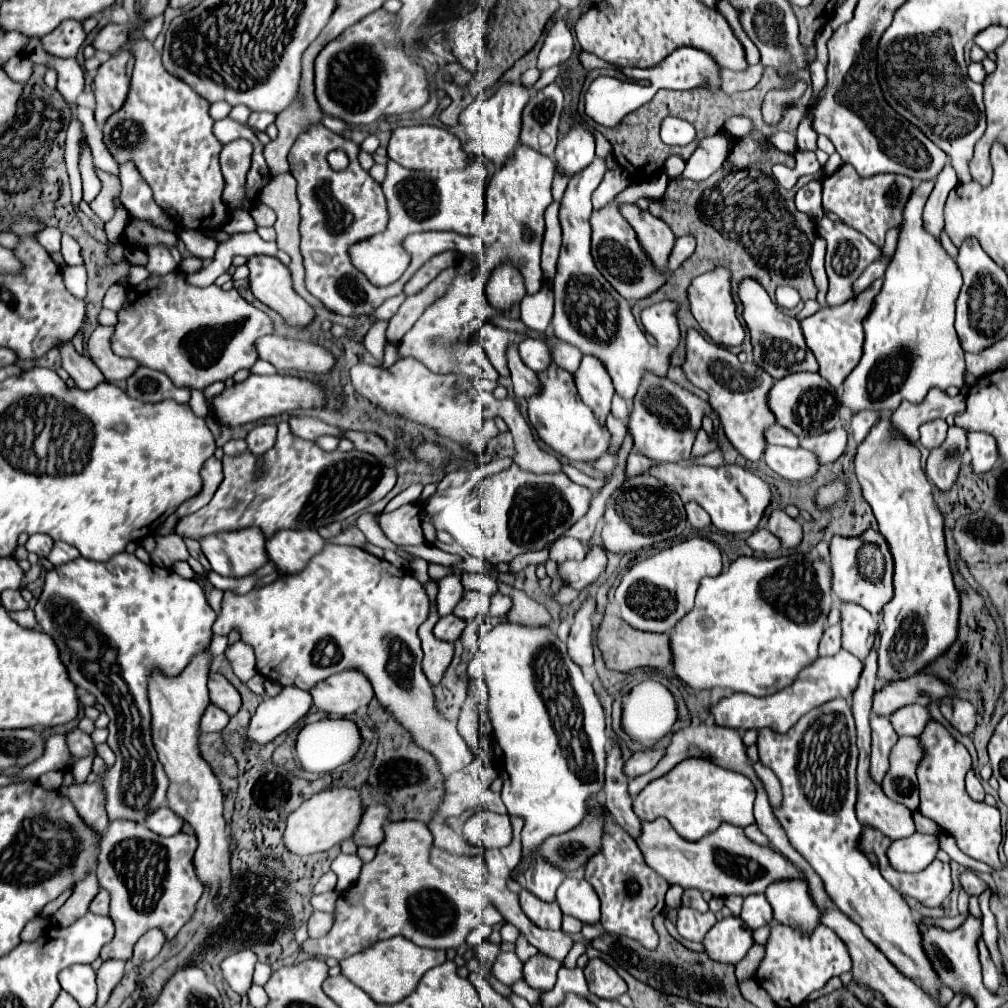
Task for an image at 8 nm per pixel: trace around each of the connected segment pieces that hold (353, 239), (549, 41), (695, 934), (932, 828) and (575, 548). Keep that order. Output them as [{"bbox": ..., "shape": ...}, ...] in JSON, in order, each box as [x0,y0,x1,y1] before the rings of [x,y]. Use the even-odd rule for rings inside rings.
[{"bbox":[289,126,483,318],"shape":[[[309,126],[309,128],[305,128],[305,132],[301,132],[301,136],[295,140],[295,144],[293,144],[291,152],[289,152],[289,166],[291,166],[291,174],[297,180],[297,198],[301,202],[301,254],[303,254],[303,260],[305,260],[305,286],[307,286],[309,294],[315,296],[329,312],[335,312],[335,314],[341,314],[341,316],[353,316],[353,318],[369,316],[369,314],[375,312],[375,308],[379,308],[383,304],[385,298],[397,296],[403,290],[405,282],[431,256],[441,254],[445,250],[457,250],[461,254],[481,254],[483,252],[481,240],[473,238],[473,236],[463,236],[463,234],[457,234],[457,232],[421,232],[421,234],[415,234],[415,236],[405,240],[405,250],[411,256],[411,264],[405,270],[405,274],[397,282],[393,282],[391,286],[377,288],[377,286],[369,284],[369,280],[353,266],[353,262],[349,258],[349,248],[353,244],[357,244],[361,240],[367,240],[367,238],[371,238],[371,236],[385,230],[387,208],[385,208],[385,196],[383,196],[381,184],[377,184],[369,176],[369,172],[361,168],[359,158],[357,158],[359,152],[361,152],[359,144],[349,142],[347,138],[327,130],[325,126]],[[337,148],[343,148],[347,152],[347,156],[349,156],[349,166],[345,170],[341,170],[341,172],[335,172],[327,162],[327,154],[331,150],[337,150]]]},{"bbox":[537,20,575,72],"shape":[[[557,20],[553,24],[553,28],[549,28],[545,44],[539,52],[539,60],[537,60],[539,72],[543,72],[555,64],[567,62],[569,56],[573,54],[573,50],[575,50],[575,40],[573,40],[571,30],[567,28],[567,24],[563,20]]]},{"bbox":[677,908,717,942],"shape":[[[679,908],[677,930],[683,938],[701,942],[705,938],[705,934],[715,926],[715,922],[717,922],[717,918],[711,910],[701,914],[701,912],[691,910],[691,908]]]},{"bbox":[913,812,945,834],"shape":[[[915,812],[913,814],[913,820],[915,820],[915,826],[917,826],[917,832],[923,832],[923,834],[945,834],[945,830],[941,826],[937,826],[933,820],[921,816],[921,812]]]},{"bbox":[549,536,587,564],"shape":[[[561,536],[549,546],[549,558],[555,560],[557,564],[563,564],[567,560],[585,558],[585,552],[587,548],[577,538],[571,538],[571,536]]]}]

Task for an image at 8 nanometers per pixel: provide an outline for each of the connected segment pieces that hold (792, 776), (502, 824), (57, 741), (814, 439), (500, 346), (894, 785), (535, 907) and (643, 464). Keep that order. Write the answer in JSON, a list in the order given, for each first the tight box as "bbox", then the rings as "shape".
[{"bbox":[757,698,943,1002],"shape":[[[839,698],[819,708],[813,708],[813,712],[805,714],[787,734],[777,734],[771,728],[761,728],[757,746],[759,746],[761,762],[769,766],[781,780],[783,804],[779,810],[773,810],[773,812],[779,818],[781,826],[785,828],[793,848],[821,876],[827,894],[839,906],[839,910],[845,912],[855,924],[863,928],[863,934],[889,958],[889,962],[893,962],[895,968],[899,968],[899,972],[905,978],[915,980],[915,984],[919,984],[933,1000],[939,1002],[939,990],[943,984],[925,956],[925,948],[921,944],[921,930],[909,906],[905,904],[903,896],[897,890],[893,890],[891,884],[881,876],[879,868],[871,866],[867,856],[857,850],[857,840],[861,834],[861,824],[855,816],[857,746],[855,746],[855,724],[853,724],[849,704],[843,698]]]},{"bbox":[463,810,511,848],"shape":[[[479,810],[465,820],[463,840],[479,848],[503,848],[511,842],[511,820],[507,814]]]},{"bbox":[13,734,73,780],"shape":[[[65,734],[49,736],[45,754],[39,760],[35,760],[33,764],[29,764],[23,770],[19,770],[13,778],[21,778],[21,780],[35,778],[37,780],[43,772],[49,772],[49,770],[65,770],[65,766],[69,766],[69,760],[71,758],[73,758],[73,754],[69,752],[69,748],[65,748]]]},{"bbox":[801,428,847,464],"shape":[[[839,428],[833,432],[825,432],[821,436],[809,436],[801,440],[801,446],[815,452],[821,460],[821,464],[827,462],[835,462],[841,458],[841,454],[845,454],[847,450],[847,430]]]},{"bbox":[479,324,511,376],"shape":[[[485,324],[479,330],[479,338],[483,342],[483,348],[485,348],[493,368],[499,372],[499,376],[509,376],[507,360],[505,360],[505,348],[507,348],[507,344],[511,340],[511,334],[501,330],[501,328],[495,328],[491,324]]]},{"bbox":[883,736,925,812],"shape":[[[903,736],[891,752],[891,768],[883,780],[883,792],[893,802],[905,804],[911,812],[917,810],[919,792],[917,792],[917,768],[925,758],[921,740]]]},{"bbox":[511,884,561,930],"shape":[[[513,884],[511,890],[519,894],[523,912],[539,928],[551,928],[551,930],[559,930],[561,928],[561,908],[557,908],[557,902],[545,904],[543,900],[537,900],[537,896],[533,896],[531,892],[525,892],[525,888],[519,888],[517,884]]]},{"bbox":[625,452,655,478],"shape":[[[631,452],[631,454],[627,456],[627,462],[625,462],[625,478],[635,476],[635,474],[643,474],[643,472],[647,472],[653,464],[655,464],[653,460],[649,460],[649,458],[645,458],[645,456],[639,456],[637,452]]]}]

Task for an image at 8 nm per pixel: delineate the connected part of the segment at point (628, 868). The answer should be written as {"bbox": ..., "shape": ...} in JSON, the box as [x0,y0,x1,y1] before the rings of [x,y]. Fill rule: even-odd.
{"bbox":[585,796,669,950],"shape":[[[591,796],[587,804],[587,814],[597,816],[597,820],[605,820],[605,840],[601,840],[601,852],[597,856],[591,856],[585,864],[585,880],[595,888],[599,900],[601,900],[601,926],[609,934],[621,934],[629,936],[637,942],[641,942],[645,948],[653,950],[659,944],[659,936],[653,928],[653,918],[657,912],[663,912],[665,908],[665,892],[669,888],[667,880],[659,876],[655,870],[651,870],[635,844],[635,840],[629,840],[617,824],[613,824],[613,818],[609,816],[609,810],[601,804],[599,796]],[[629,878],[635,878],[641,884],[641,892],[637,898],[627,896],[625,882]]]}

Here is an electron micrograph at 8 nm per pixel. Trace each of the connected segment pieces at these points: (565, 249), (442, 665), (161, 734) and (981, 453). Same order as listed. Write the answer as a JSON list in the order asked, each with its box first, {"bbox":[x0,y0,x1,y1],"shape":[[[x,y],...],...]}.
[{"bbox":[551,158,671,402],"shape":[[[595,158],[583,172],[573,176],[567,184],[561,200],[559,220],[563,228],[563,246],[557,262],[557,274],[553,280],[555,314],[551,320],[553,336],[579,348],[583,354],[597,356],[605,362],[605,368],[613,380],[615,392],[631,402],[645,370],[665,376],[671,362],[671,352],[657,352],[645,338],[645,332],[637,326],[631,304],[619,296],[619,292],[601,276],[591,256],[591,192],[603,180],[607,172],[605,160]]]},{"bbox":[419,600,453,684],"shape":[[[435,600],[431,602],[431,614],[429,618],[421,624],[419,628],[419,638],[421,638],[421,646],[423,646],[423,672],[427,676],[427,680],[431,684],[437,684],[445,672],[445,668],[449,666],[451,658],[453,658],[453,644],[451,642],[443,642],[433,638],[433,626],[437,624],[439,614],[437,614],[437,604]]]},{"bbox":[149,652,233,894],"shape":[[[209,652],[199,654],[191,660],[189,668],[175,678],[165,678],[159,672],[149,680],[149,700],[153,714],[153,742],[159,754],[161,764],[165,766],[171,786],[167,792],[167,806],[173,808],[181,818],[185,818],[199,840],[195,852],[195,870],[205,886],[217,890],[217,894],[227,894],[231,884],[229,856],[233,850],[233,840],[225,834],[223,820],[223,792],[217,776],[209,768],[209,762],[201,756],[199,750],[199,722],[209,706],[207,692],[207,674],[209,674]]]},{"bbox":[967,432,999,474],"shape":[[[967,432],[967,450],[971,454],[971,466],[975,474],[989,472],[999,462],[997,444],[991,434]]]}]

